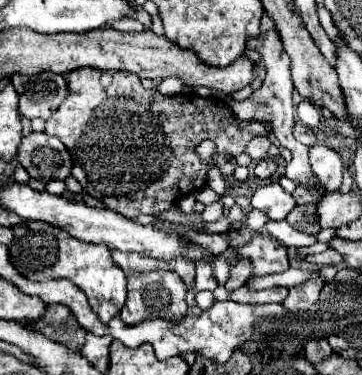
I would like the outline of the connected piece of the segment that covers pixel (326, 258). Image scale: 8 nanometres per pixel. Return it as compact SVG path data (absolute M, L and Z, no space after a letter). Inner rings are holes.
M331 249L329 251L323 251L319 255L309 255L309 257L305 257L305 261L311 263L311 265L317 265L317 267L323 267L323 265L339 265L341 263L341 259Z

